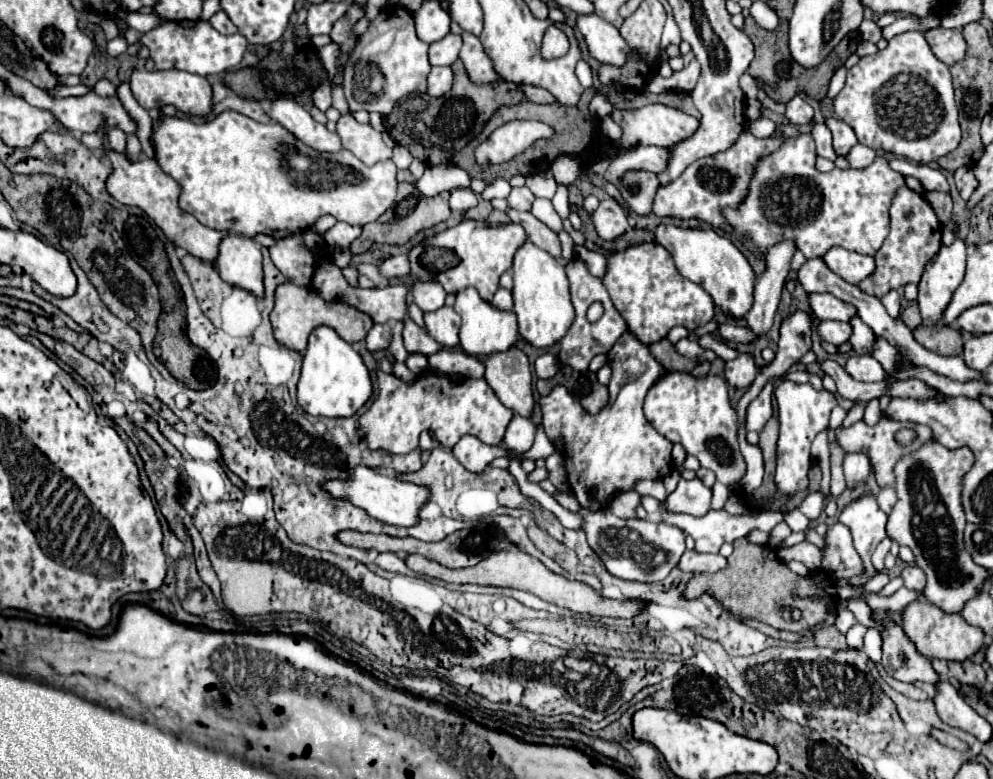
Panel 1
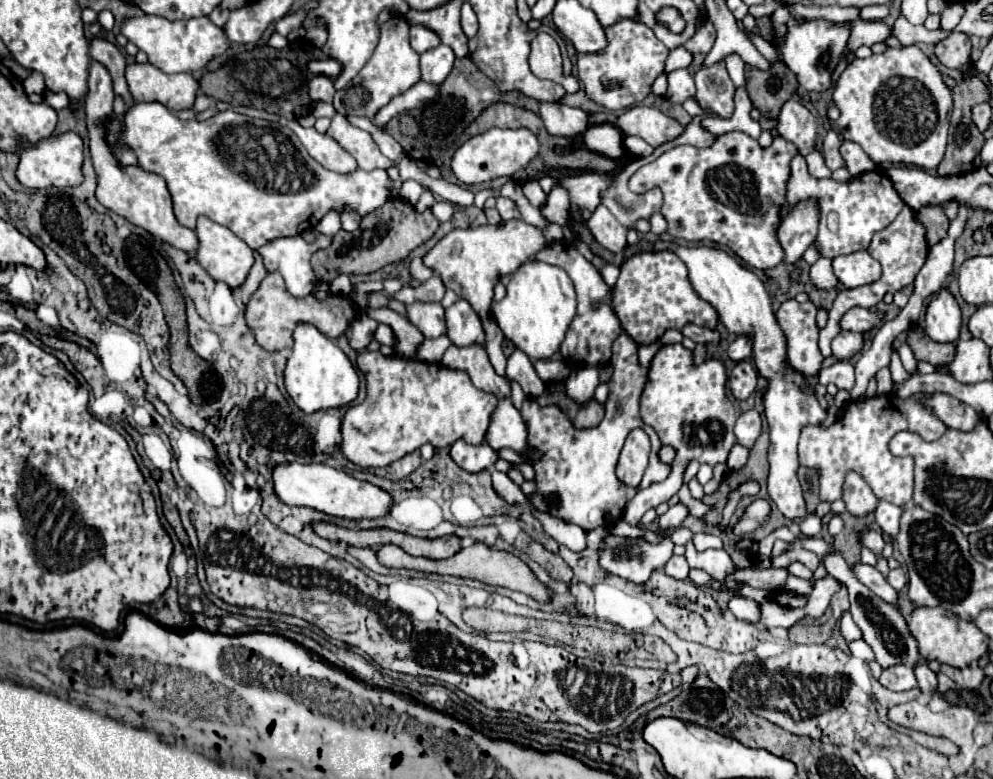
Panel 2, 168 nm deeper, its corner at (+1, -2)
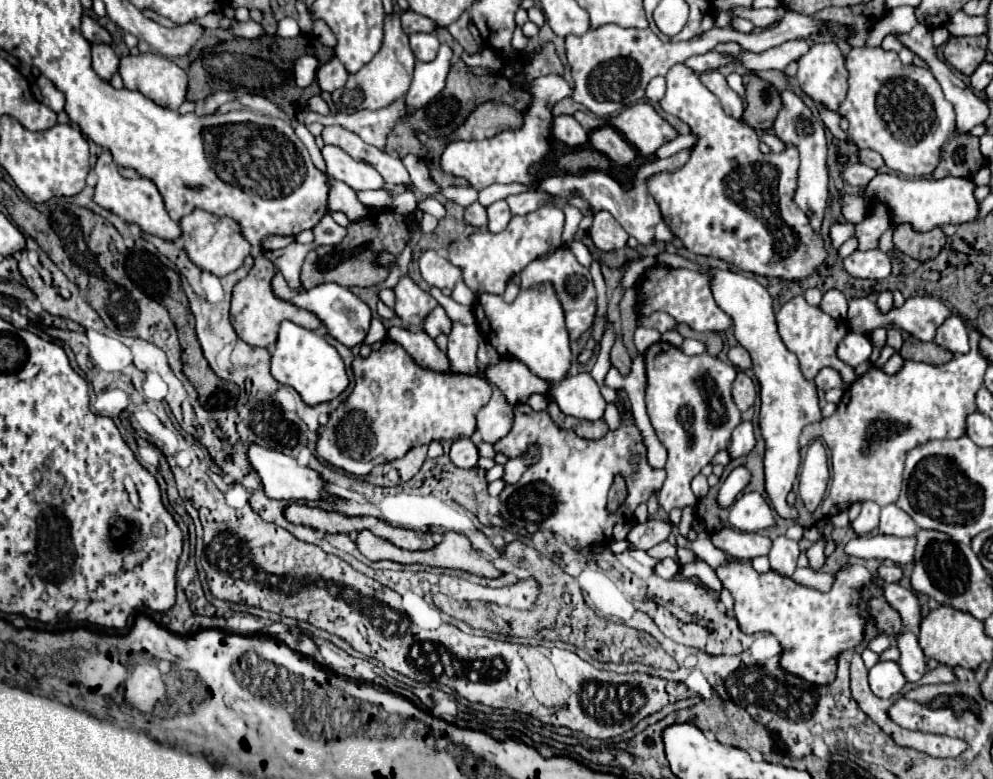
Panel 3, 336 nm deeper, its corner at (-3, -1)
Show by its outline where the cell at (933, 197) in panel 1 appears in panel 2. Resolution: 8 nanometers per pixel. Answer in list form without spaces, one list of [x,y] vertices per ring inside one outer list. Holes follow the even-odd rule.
[[[925,205],[923,209],[917,211],[917,217],[919,217],[919,221],[923,221],[923,225],[927,225],[929,245],[935,245],[937,241],[941,241],[947,235],[949,219],[941,205]]]

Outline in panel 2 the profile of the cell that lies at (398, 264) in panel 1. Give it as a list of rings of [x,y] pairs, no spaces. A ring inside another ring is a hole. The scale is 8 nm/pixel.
[[[413,259],[413,261],[409,263],[409,273],[411,273],[411,277],[413,277],[415,281],[427,281],[427,277],[433,275],[433,271],[427,269],[427,267],[421,263],[421,259]]]

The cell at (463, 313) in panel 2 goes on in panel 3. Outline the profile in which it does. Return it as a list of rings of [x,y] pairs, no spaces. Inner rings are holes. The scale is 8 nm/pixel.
[[[437,306],[437,308],[433,308],[429,312],[429,316],[423,322],[423,330],[431,338],[437,338],[439,334],[447,334],[451,330],[451,320],[447,318],[447,314],[445,314],[445,310],[441,306]]]

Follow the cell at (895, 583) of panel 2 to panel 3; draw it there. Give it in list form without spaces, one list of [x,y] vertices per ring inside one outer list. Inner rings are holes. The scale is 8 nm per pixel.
[[[879,566],[877,568],[877,578],[881,578],[883,582],[899,582],[899,578],[901,578],[901,568],[899,566],[891,566],[891,568],[887,568],[887,566]]]

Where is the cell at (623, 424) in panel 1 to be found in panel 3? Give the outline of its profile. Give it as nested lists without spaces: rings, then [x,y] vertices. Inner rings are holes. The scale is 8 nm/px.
[[[517,404],[513,408],[513,426],[509,434],[497,440],[493,448],[495,452],[501,452],[505,456],[519,456],[533,442],[541,446],[541,458],[521,476],[517,484],[507,484],[503,488],[503,492],[499,494],[499,516],[509,526],[523,528],[529,534],[549,530],[561,536],[577,552],[583,552],[597,544],[609,544],[613,526],[619,522],[631,522],[635,508],[641,502],[647,502],[651,492],[659,490],[665,482],[665,472],[653,470],[645,462],[645,444],[631,412],[627,412],[627,420],[621,422],[621,428],[617,432],[609,432],[601,440],[583,440],[575,436],[575,432],[555,426],[545,410],[533,412],[527,404]],[[633,454],[639,456],[639,462],[635,466],[631,466]],[[615,474],[621,474],[627,482],[627,500],[615,514],[609,514],[607,492],[613,484]]]

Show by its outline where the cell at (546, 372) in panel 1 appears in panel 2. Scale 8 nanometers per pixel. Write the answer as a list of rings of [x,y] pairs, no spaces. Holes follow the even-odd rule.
[[[515,349],[507,359],[507,375],[523,387],[527,397],[539,397],[545,391],[545,383],[537,375],[531,359],[521,349]]]

